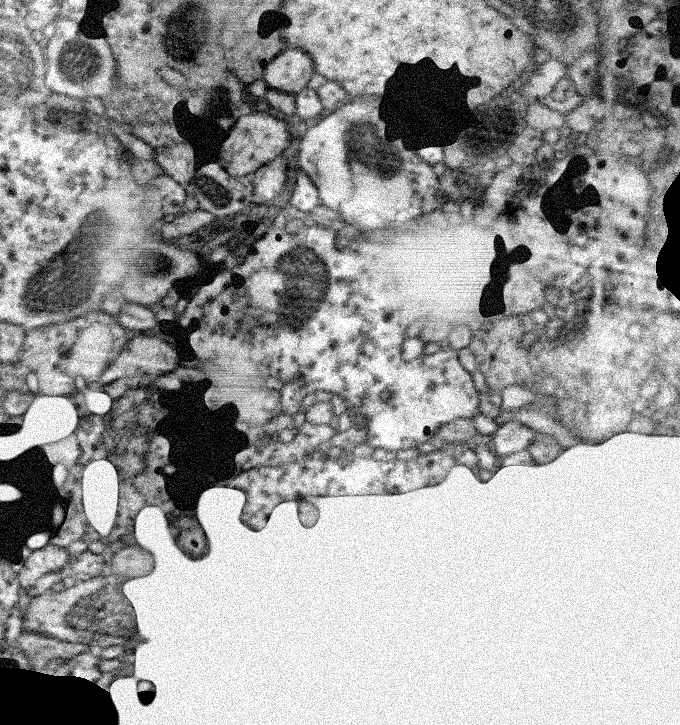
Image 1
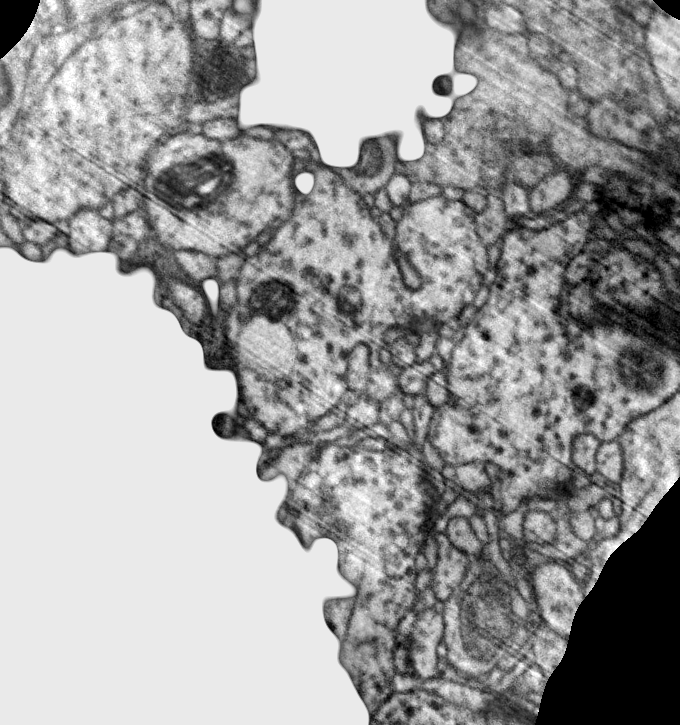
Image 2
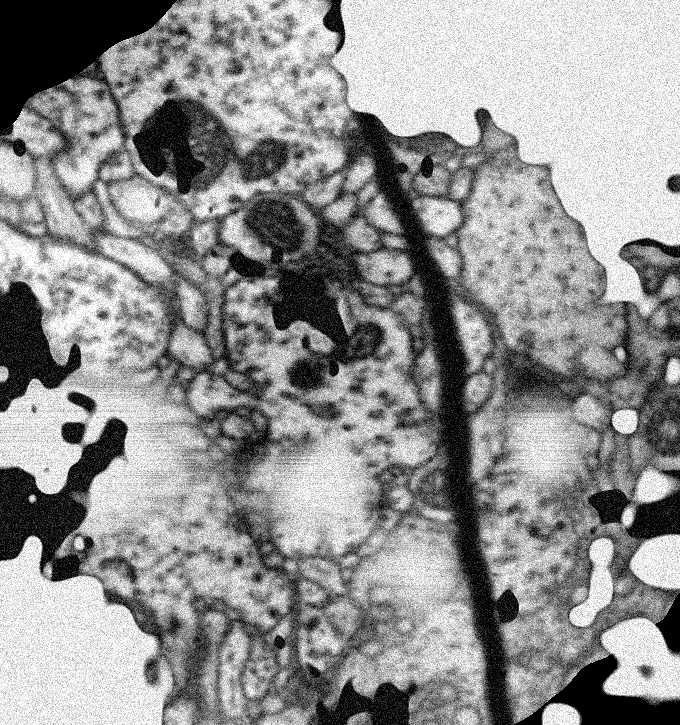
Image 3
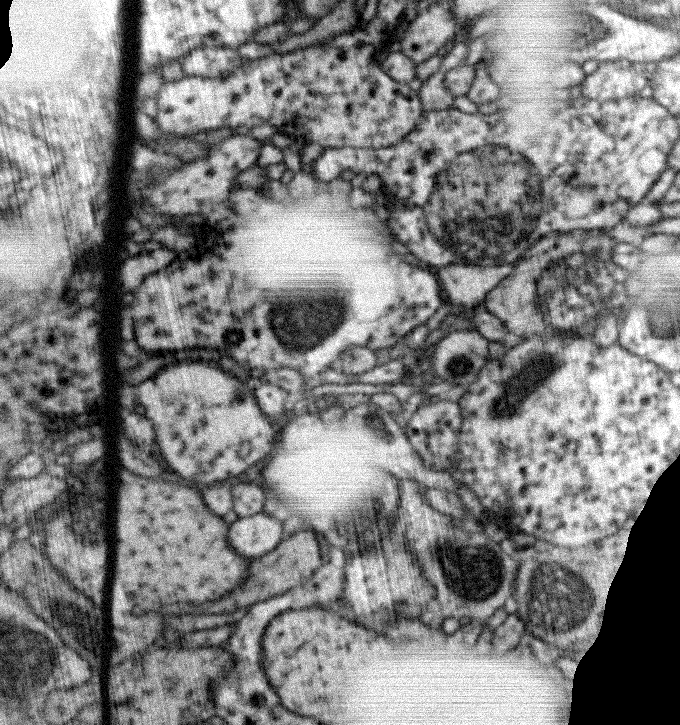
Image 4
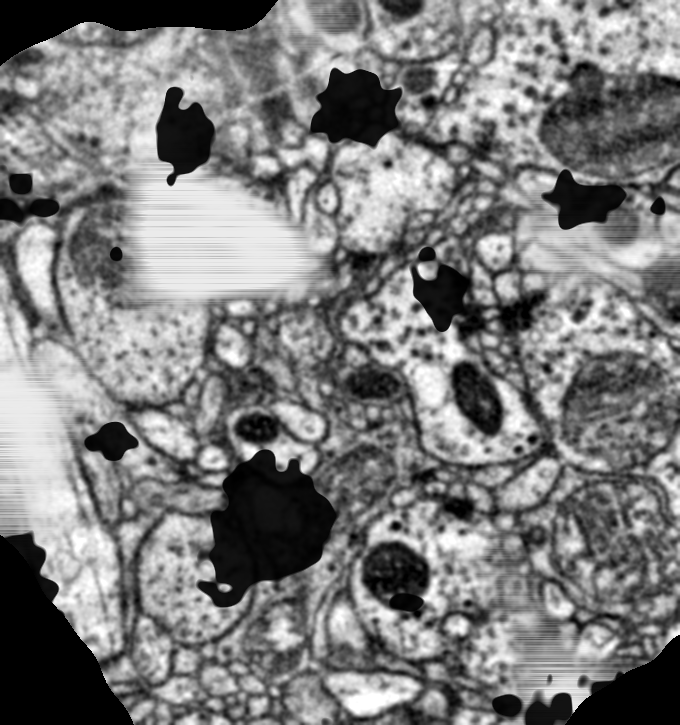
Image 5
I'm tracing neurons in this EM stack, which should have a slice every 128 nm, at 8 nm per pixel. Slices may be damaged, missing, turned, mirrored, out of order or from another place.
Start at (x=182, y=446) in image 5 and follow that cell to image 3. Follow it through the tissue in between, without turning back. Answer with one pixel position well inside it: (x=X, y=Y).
(x=441, y=217)

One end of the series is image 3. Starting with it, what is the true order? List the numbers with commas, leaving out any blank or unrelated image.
3, 2, 1, 4, 5

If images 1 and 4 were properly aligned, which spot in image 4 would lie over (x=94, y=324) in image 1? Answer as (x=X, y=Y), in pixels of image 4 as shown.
(x=514, y=318)

